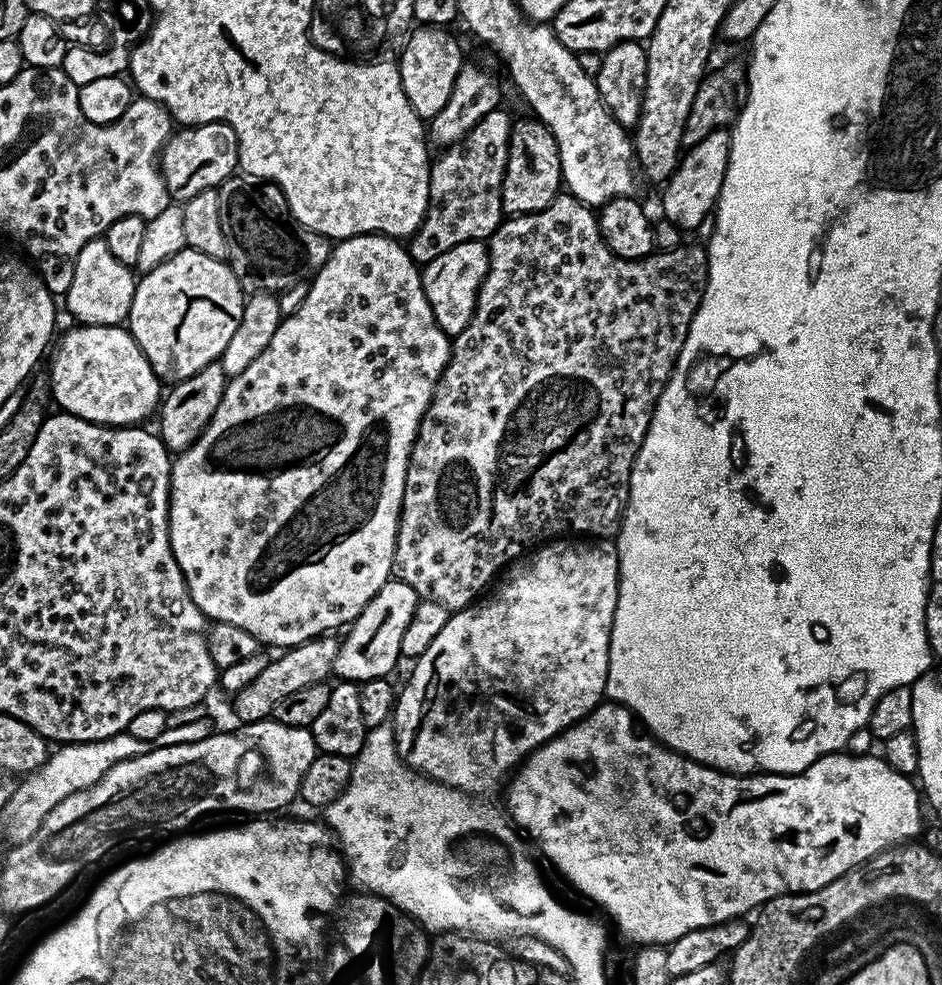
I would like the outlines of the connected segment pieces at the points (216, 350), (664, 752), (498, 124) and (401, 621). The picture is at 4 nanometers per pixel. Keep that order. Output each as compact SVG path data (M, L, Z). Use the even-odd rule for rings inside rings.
M186 246L137 279L126 327L161 381L185 380L190 378L190 374L198 374L202 366L217 363L224 355L230 338L234 338L234 330L238 330L238 322L242 322L245 299L245 289L241 288L231 263L215 260Z
M601 702L596 705L596 708L589 716L583 716L578 723L572 724L569 728L564 729L559 736L555 736L554 739L547 740L547 742L541 744L539 748L535 748L535 750L529 754L527 760L520 765L515 775L513 775L506 784L506 789L508 788L508 804L506 803L506 811L510 817L511 823L515 825L529 841L536 840L537 845L535 844L535 847L538 849L538 852L538 847L540 847L541 853L539 852L539 855L541 857L544 855L545 858L552 863L553 870L556 871L578 895L585 896L592 904L597 904L597 906L616 923L616 928L620 931L621 938L629 940L630 943L636 944L635 946L667 946L674 943L678 938L682 938L682 934L690 934L690 930L710 928L715 924L725 924L727 920L739 920L747 917L749 915L747 912L750 911L751 908L753 908L753 910L759 909L776 896L786 896L789 892L816 892L818 889L826 887L830 882L842 878L842 874L846 874L851 868L857 868L860 864L864 864L870 858L874 858L880 852L884 852L888 848L895 848L905 842L915 841L917 837L925 831L926 823L924 824L924 812L920 809L920 800L922 804L921 789L914 783L912 776L904 776L898 770L894 770L894 766L887 764L883 755L853 755L849 754L847 751L841 750L839 752L833 752L831 756L820 756L806 770L802 770L794 776L786 774L785 772L737 774L734 772L725 772L719 768L713 768L710 764L699 764L696 760L690 760L687 756L683 756L683 754L676 752L673 748L666 747L665 744L660 743L660 741L651 734L644 734L644 737L640 737L639 734L636 733L636 728L638 729L638 721L626 705L615 702Z
M497 110L486 114L471 128L468 135L458 144L449 144L443 149L440 157L433 159L430 164L430 194L428 209L418 230L407 241L408 253L417 266L429 264L438 254L446 254L453 246L471 240L487 241L494 234L505 215L502 206L502 178L506 174L506 158L510 146L510 134L514 123L513 117L503 116L503 111Z
M389 578L343 633L345 636L340 640L340 649L334 658L333 673L340 680L353 682L373 680L379 676L391 677L392 667L401 663L402 634L406 634L406 626L410 626L410 618L414 618L417 603L418 593L409 584Z

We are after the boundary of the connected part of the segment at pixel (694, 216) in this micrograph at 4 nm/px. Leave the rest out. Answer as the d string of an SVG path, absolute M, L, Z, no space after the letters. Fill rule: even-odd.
M721 130L706 134L698 146L687 149L680 157L672 175L668 177L664 188L663 219L674 222L682 230L696 228L704 219L713 215L716 202L720 199L722 182L726 174L726 166L730 158L732 137L727 131Z

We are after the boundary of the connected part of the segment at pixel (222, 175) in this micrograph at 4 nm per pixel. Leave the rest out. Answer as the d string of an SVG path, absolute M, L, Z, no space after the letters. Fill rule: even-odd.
M213 122L195 126L180 126L169 136L160 150L158 167L173 201L194 198L202 190L219 189L220 183L237 171L240 162L238 138L229 124Z

